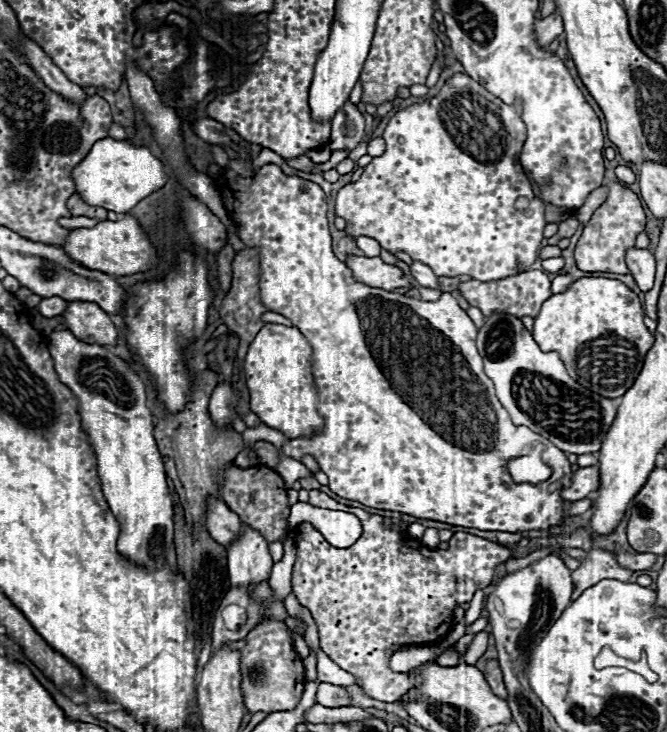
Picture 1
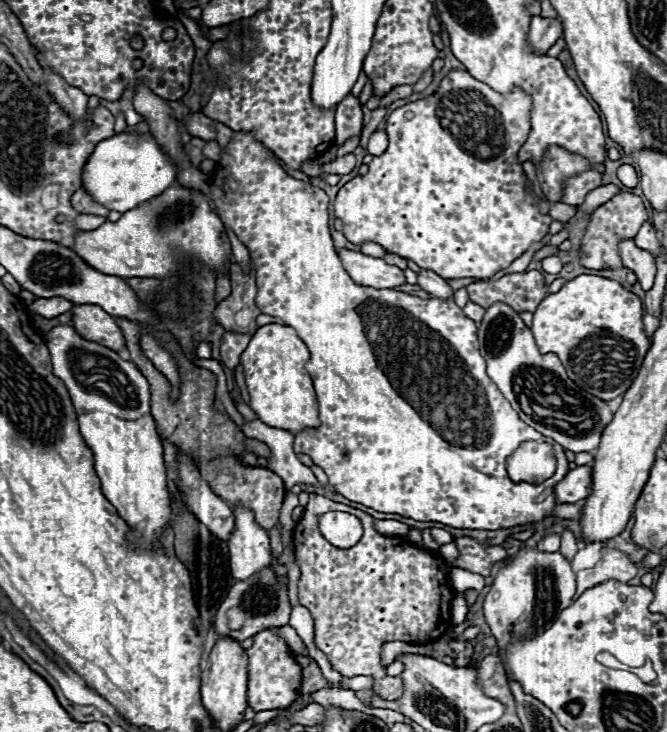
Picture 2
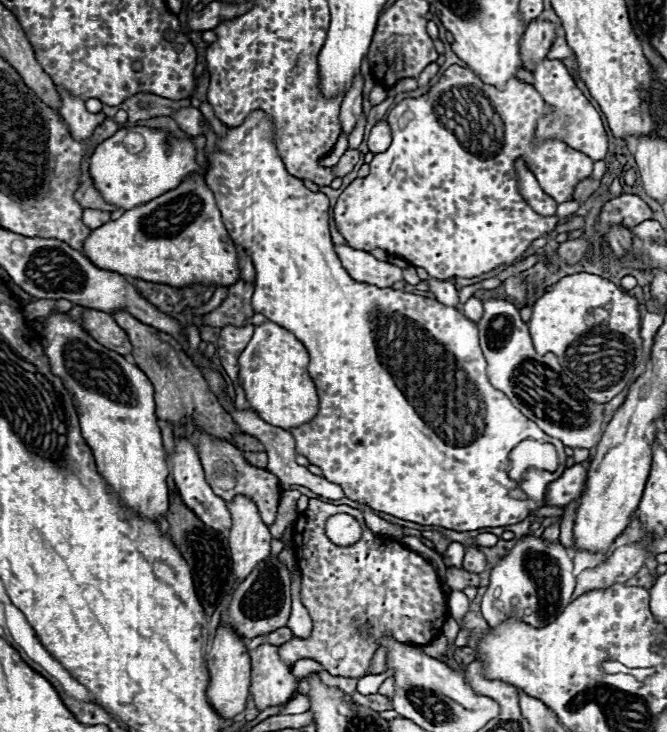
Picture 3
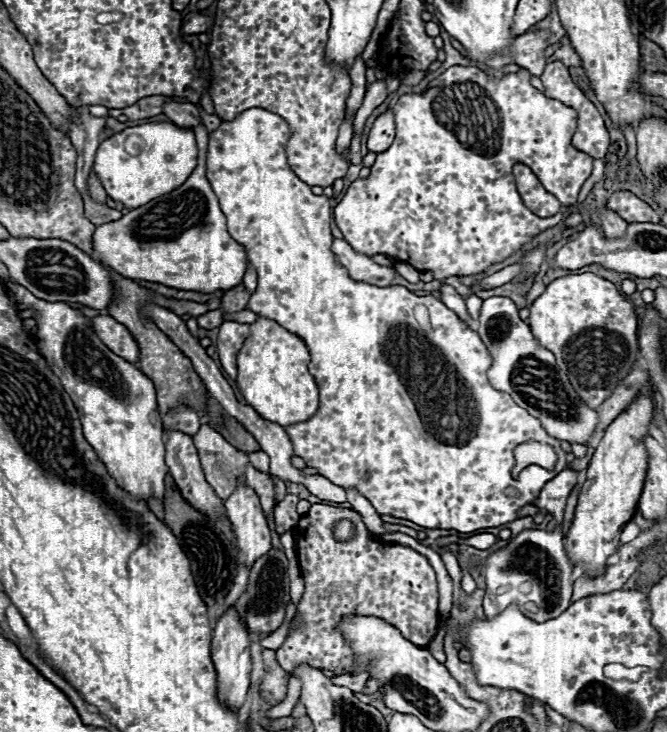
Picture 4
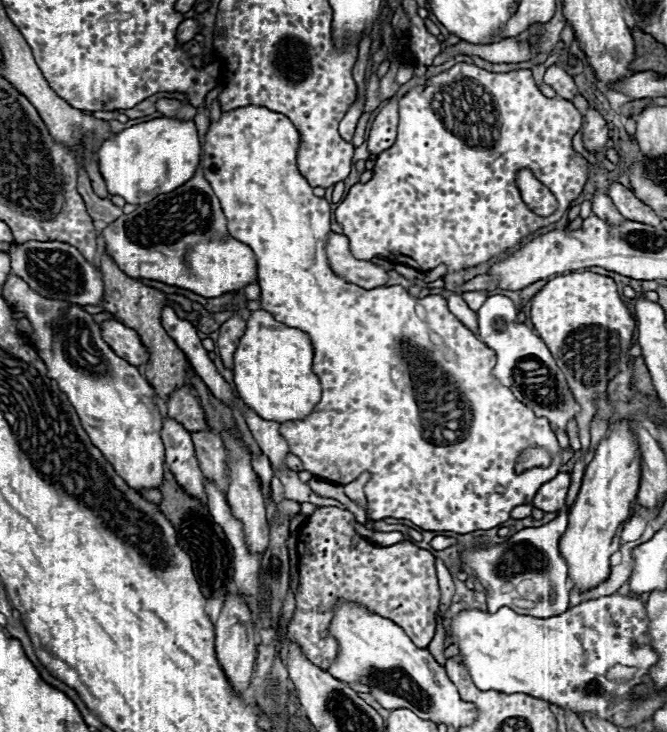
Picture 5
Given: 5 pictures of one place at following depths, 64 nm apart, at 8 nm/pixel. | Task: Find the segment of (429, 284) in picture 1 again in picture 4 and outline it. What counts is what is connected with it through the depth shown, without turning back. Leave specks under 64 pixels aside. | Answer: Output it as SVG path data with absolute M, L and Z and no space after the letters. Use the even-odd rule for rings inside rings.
M442 284L440 286L440 300L450 308L450 310L454 310L464 322L468 322L468 324L472 324L472 318L470 318L470 314L468 314L468 310L466 310L466 302L464 302L464 298L452 288L452 286L446 286L446 284Z

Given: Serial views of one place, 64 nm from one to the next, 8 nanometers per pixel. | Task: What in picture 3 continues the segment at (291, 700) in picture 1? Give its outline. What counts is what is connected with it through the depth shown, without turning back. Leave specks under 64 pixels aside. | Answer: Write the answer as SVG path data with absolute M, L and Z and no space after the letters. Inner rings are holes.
M262 644L254 652L250 652L252 666L256 668L256 676L252 680L252 696L258 710L280 706L288 702L298 684L294 680L292 670L280 660L278 646Z

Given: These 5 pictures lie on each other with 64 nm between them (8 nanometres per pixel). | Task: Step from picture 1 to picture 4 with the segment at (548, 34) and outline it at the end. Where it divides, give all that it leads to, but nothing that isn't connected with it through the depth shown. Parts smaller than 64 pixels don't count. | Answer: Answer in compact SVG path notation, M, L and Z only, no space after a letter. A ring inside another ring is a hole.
M526 32L516 36L510 44L512 62L530 70L532 76L540 76L546 66L544 50L548 46L548 32Z

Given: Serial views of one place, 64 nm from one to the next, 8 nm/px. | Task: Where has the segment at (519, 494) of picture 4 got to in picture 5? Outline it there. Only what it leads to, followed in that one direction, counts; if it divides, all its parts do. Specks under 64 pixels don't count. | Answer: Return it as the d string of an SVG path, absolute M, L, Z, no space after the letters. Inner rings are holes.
M244 106L244 108L234 108L228 112L222 112L216 122L210 124L206 136L204 136L204 158L202 158L202 170L204 178L210 182L214 188L216 196L220 198L222 210L228 218L228 232L232 238L248 244L254 250L256 262L258 262L258 284L260 284L260 302L248 302L250 310L268 310L278 322L284 322L290 328L300 328L306 332L314 344L314 364L312 370L318 374L320 384L322 384L322 400L314 406L314 410L302 418L302 420L288 420L280 424L280 434L288 442L290 454L298 456L302 460L302 470L308 470L316 478L324 478L332 484L350 484L358 480L364 472L370 474L370 480L364 486L364 494L368 500L368 516L372 520L384 520L384 518L402 518L410 520L422 530L430 532L456 532L456 534L468 534L474 530L488 530L494 528L510 518L512 508L522 506L522 504L532 504L532 498L540 490L540 486L548 480L552 480L560 466L560 446L556 440L556 434L550 426L550 422L544 416L536 416L532 408L524 406L508 386L502 386L494 376L492 370L496 366L496 352L488 348L484 342L480 342L454 314L448 310L448 302L444 296L426 296L426 298L412 298L402 286L380 286L372 290L364 290L356 284L348 284L344 278L336 276L326 260L326 238L330 234L330 204L324 198L316 198L312 194L312 186L306 182L306 178L300 174L298 164L296 164L296 154L300 146L300 134L292 126L292 122L278 112L272 112L264 106ZM442 346L446 346L456 360L448 360L446 352ZM526 448L544 448L552 454L552 464L546 468L528 468L520 474L516 474L516 462L518 456Z

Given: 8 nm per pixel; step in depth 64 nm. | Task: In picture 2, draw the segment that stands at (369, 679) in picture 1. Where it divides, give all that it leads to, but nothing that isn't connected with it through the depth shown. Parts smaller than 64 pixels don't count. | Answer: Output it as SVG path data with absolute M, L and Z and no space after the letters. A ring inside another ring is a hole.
M310 494L310 502L306 506L304 516L294 526L294 554L296 564L300 566L300 580L298 580L298 600L302 606L306 606L312 612L314 618L314 644L318 650L322 650L330 662L330 666L340 672L342 676L372 676L374 678L374 692L382 696L384 700L398 700L402 694L402 682L398 676L386 676L386 670L380 664L380 648L384 642L400 640L410 644L426 644L434 642L450 628L450 602L454 598L454 592L448 584L448 570L452 566L470 570L474 574L488 576L492 562L504 560L506 550L500 546L488 546L484 548L482 542L474 538L458 538L460 558L458 564L444 562L438 554L432 554L428 550L416 548L412 542L400 536L384 536L378 534L372 526L372 516L338 504L340 510L356 514L364 526L362 540L352 548L334 548L326 538L320 534L320 528L316 526L316 494Z

